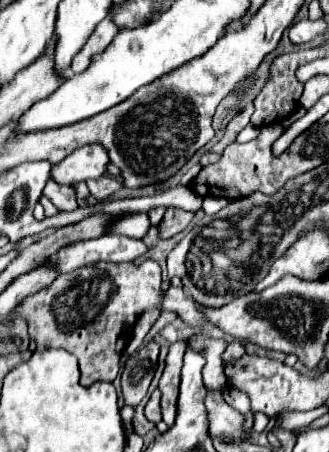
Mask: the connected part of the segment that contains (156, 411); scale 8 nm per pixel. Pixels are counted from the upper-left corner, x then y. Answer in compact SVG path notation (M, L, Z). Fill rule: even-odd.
M155 389L155 391L153 391L153 395L151 395L151 399L149 399L149 403L145 405L145 417L147 417L149 421L153 421L153 423L161 421L159 399L161 399L161 391L159 391L159 389Z

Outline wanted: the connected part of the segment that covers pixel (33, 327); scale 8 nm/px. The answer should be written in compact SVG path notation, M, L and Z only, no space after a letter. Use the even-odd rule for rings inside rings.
M151 259L135 264L97 263L59 275L49 287L27 297L13 313L25 317L29 335L37 341L37 349L65 349L79 359L81 385L89 387L97 381L113 383L119 373L119 359L131 339L133 325L143 311L171 311L189 327L203 327L205 315L195 309L195 303L183 289L161 291L161 267Z

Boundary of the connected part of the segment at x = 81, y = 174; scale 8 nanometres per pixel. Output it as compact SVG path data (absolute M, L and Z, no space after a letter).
M85 145L75 149L63 161L55 163L51 169L51 179L59 185L75 185L81 181L97 179L105 173L107 163L107 151L101 145Z

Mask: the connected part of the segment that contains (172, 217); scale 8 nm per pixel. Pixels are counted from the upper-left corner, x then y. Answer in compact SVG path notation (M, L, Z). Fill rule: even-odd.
M169 207L169 209L165 211L165 217L163 217L161 225L159 225L161 237L163 237L163 239L173 237L175 233L183 231L183 229L191 223L191 219L193 219L193 213L183 211L183 209L179 209L179 207Z

